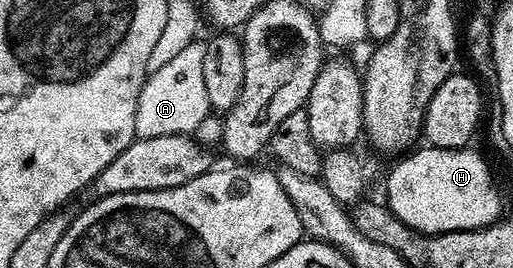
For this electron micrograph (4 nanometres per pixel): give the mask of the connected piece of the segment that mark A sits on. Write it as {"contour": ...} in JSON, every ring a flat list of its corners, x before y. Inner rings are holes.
{"contour":[[192,41,175,59,159,71,146,76,139,91,139,103,135,111,137,137,158,137,159,135,192,135,205,116,211,113,207,99,207,87,203,87,203,55,205,41]]}

